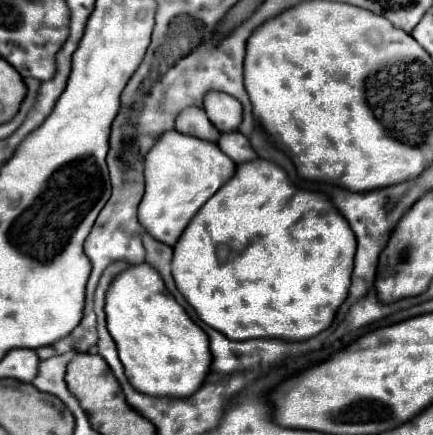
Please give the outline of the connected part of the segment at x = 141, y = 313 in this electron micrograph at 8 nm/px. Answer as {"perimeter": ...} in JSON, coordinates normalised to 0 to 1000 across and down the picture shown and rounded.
{"perimeter":[[[303,607],[275,625],[252,653],[242,703],[247,754],[270,786],[275,823],[312,897],[349,910],[427,915],[469,883],[487,837],[483,777],[381,662],[349,607]]]}

